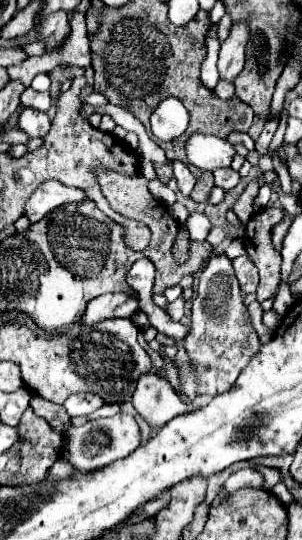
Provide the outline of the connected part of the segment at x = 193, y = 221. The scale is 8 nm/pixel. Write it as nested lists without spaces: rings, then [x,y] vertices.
[[[193,212],[186,220],[190,239],[195,241],[203,241],[209,234],[212,224],[205,214]]]

